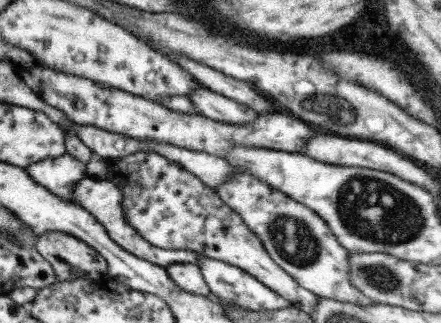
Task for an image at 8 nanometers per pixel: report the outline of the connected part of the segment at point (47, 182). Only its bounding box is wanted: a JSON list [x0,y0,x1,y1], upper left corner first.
[24,153,87,201]

